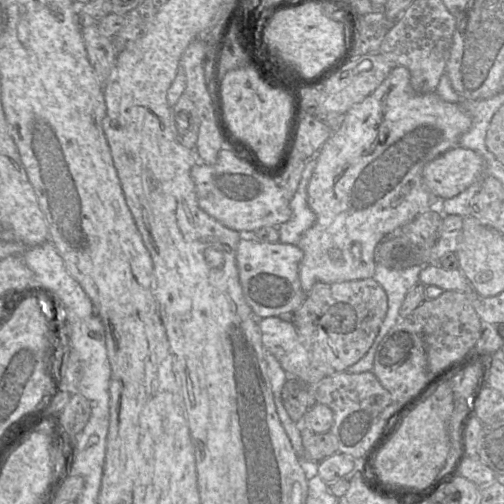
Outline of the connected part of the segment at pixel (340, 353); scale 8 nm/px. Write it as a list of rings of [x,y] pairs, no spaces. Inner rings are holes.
[[[374,278],[343,282],[316,282],[301,306],[293,313],[293,323],[318,371],[332,375],[346,371],[370,349],[388,309],[388,298]]]

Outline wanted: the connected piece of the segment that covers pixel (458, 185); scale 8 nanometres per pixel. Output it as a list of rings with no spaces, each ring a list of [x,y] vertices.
[[[458,145],[430,161],[423,169],[422,179],[436,198],[448,199],[468,188],[480,174],[484,174],[481,156]]]

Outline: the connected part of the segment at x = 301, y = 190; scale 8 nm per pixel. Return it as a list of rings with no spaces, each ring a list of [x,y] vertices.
[[[308,159],[296,192],[289,202],[292,211],[291,218],[278,227],[279,240],[282,243],[297,245],[304,232],[316,221],[316,215],[307,201],[307,187],[315,167],[316,159]]]

